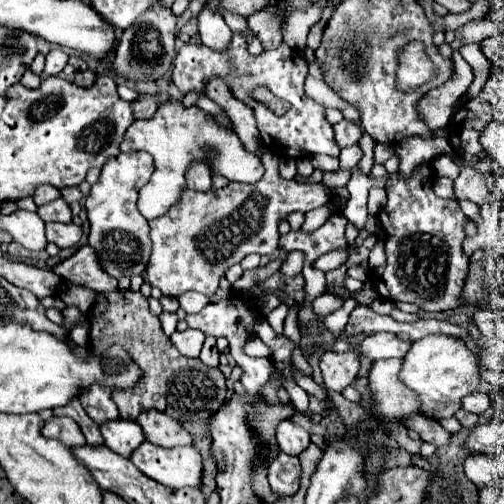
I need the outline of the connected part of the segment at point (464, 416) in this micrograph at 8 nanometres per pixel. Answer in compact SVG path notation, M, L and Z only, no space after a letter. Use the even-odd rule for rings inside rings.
M459 410L459 412L455 414L455 418L457 418L457 420L461 422L461 426L467 428L467 430L473 430L478 421L478 415L471 412L465 412L465 410Z

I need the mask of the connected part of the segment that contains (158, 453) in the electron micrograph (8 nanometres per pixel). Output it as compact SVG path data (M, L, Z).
M143 442L143 446L139 446L139 450L135 450L135 454L131 456L131 462L149 478L153 478L155 482L179 490L185 486L191 488L201 488L201 474L203 474L203 458L201 454L193 448L193 446L179 446L179 448L161 448L155 446L151 442Z

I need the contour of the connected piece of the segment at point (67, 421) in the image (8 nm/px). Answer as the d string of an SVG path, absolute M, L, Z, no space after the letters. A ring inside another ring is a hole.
M53 416L51 420L45 422L43 434L49 436L49 438L57 438L63 444L69 444L71 448L85 444L83 432L79 430L79 426L71 418L57 418L57 416Z

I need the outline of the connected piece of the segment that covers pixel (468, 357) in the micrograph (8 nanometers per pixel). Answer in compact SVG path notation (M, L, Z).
M431 334L431 338L413 342L403 360L399 380L417 394L423 416L443 420L451 418L461 408L461 398L475 392L479 386L479 364L475 362L475 354L471 354L471 350L467 350L467 346L463 346L457 338Z

